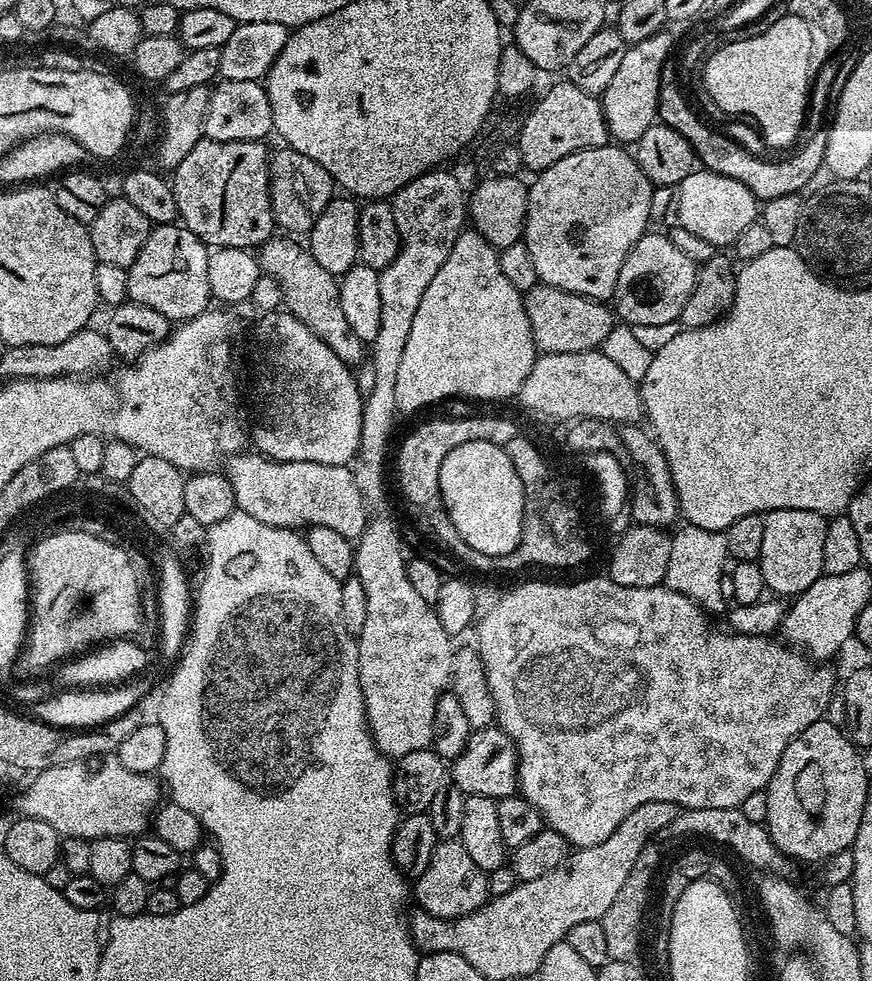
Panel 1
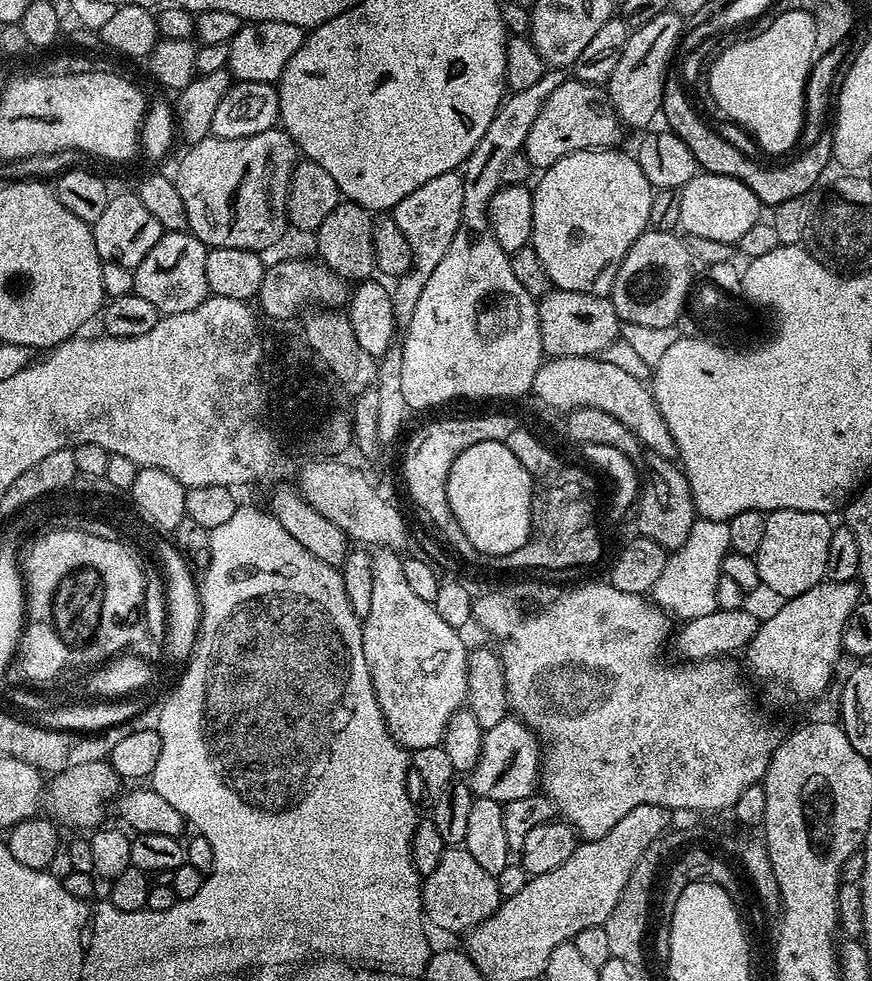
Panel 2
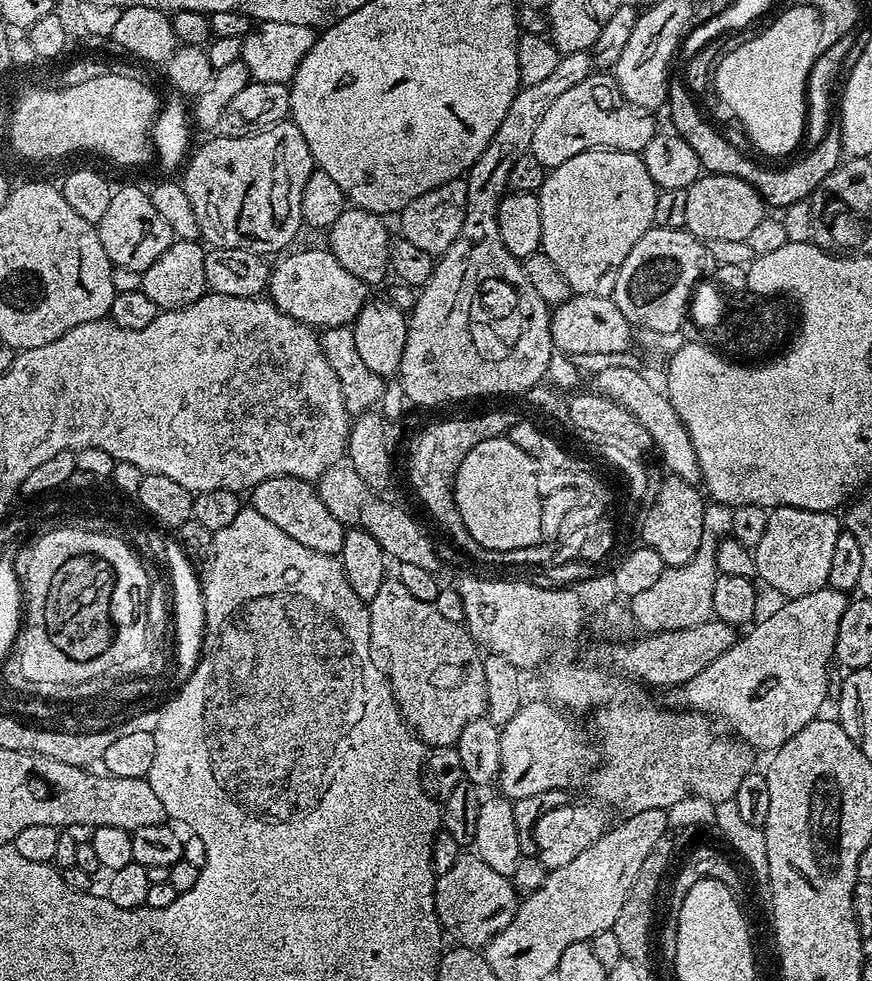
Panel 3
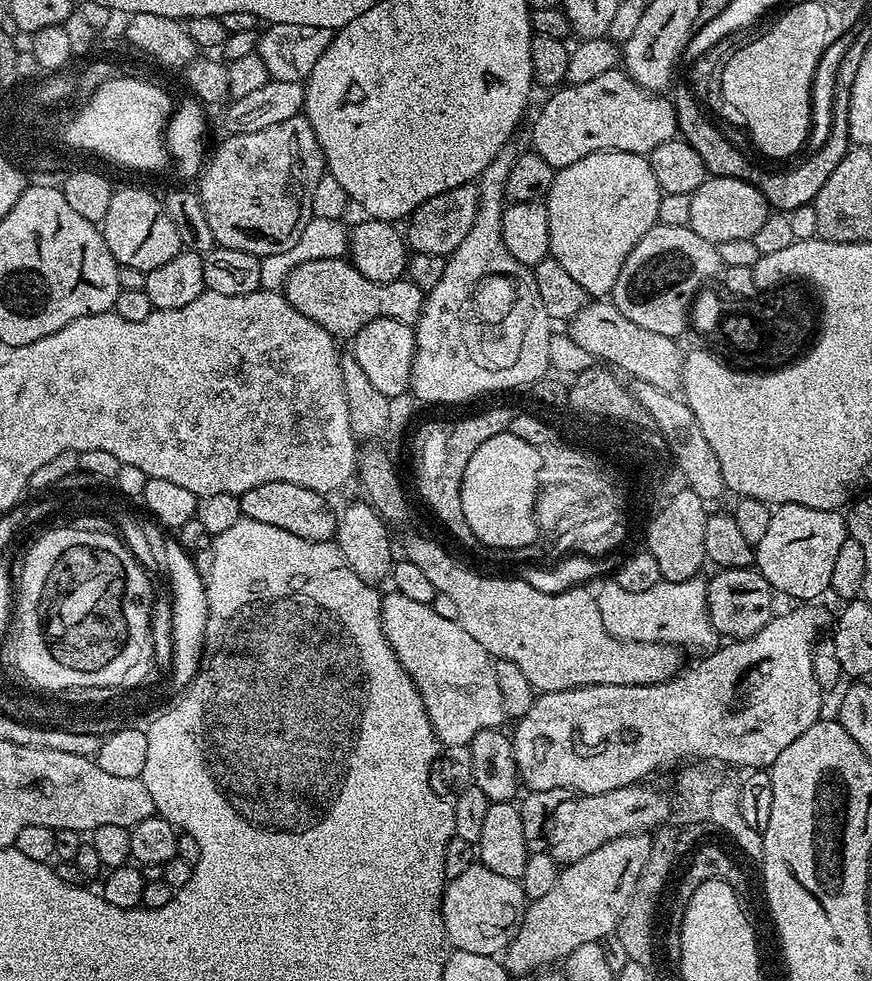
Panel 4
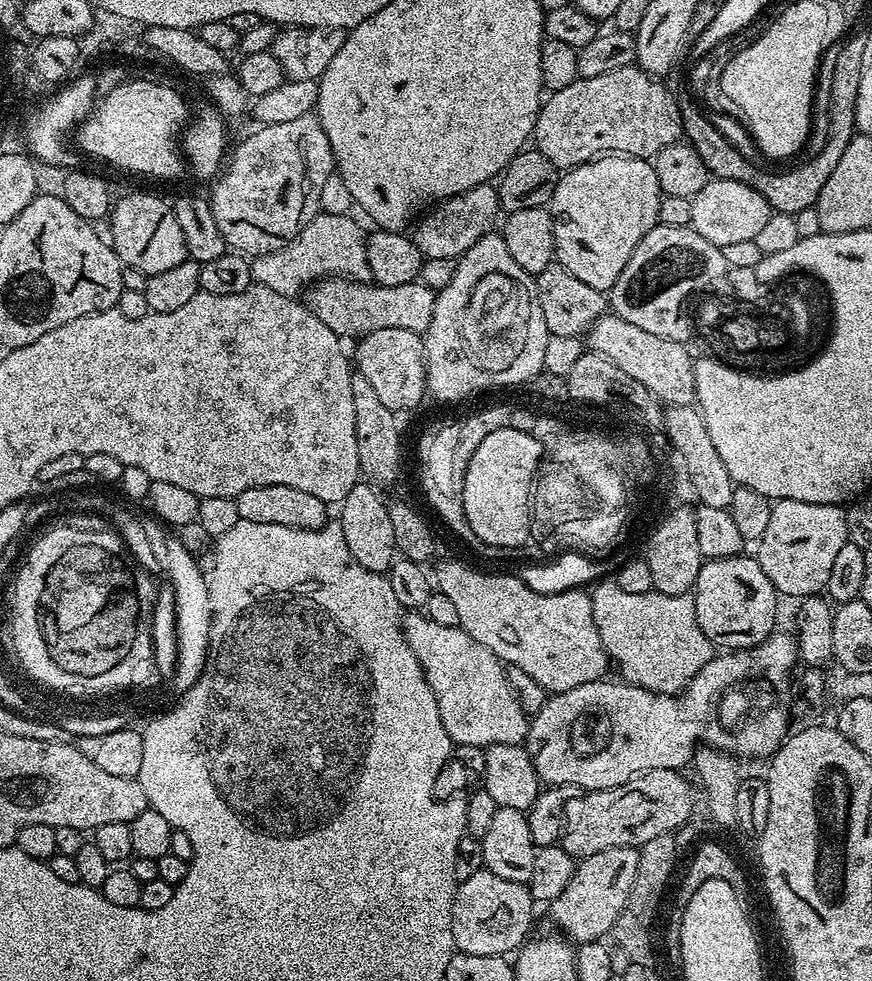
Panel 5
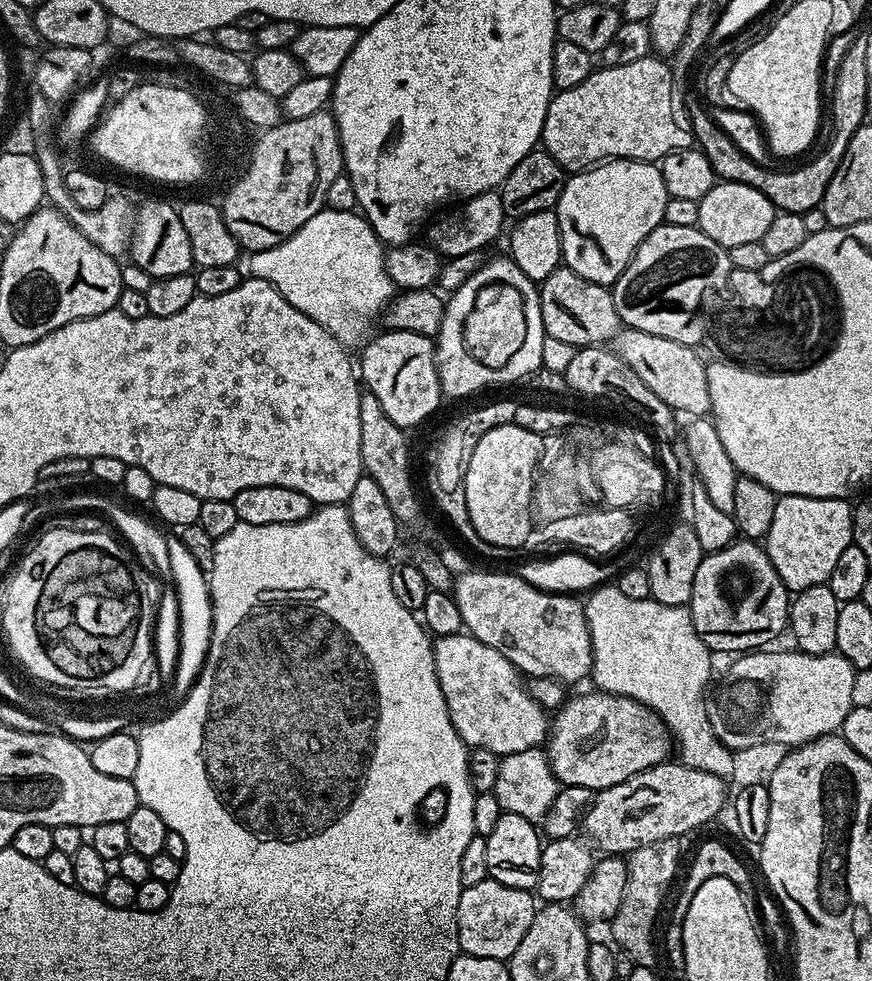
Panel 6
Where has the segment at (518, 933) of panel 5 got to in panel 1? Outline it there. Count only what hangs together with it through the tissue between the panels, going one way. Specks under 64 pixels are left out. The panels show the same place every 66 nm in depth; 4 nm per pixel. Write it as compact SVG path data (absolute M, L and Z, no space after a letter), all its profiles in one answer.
M459 839L440 840L436 845L434 854L430 858L430 866L414 880L414 900L418 903L419 911L429 912L438 918L457 920L468 916L487 904L488 873L484 872L474 863L474 858L466 854Z

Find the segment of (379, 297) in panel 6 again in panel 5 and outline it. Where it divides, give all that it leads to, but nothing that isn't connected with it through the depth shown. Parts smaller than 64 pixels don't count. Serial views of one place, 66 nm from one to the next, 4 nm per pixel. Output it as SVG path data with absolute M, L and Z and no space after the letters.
M321 211L304 227L302 234L294 238L294 242L282 250L262 254L251 261L253 281L293 298L299 297L302 290L324 277L341 276L355 281L367 281L370 273L366 258L366 232L360 229L358 221L351 218L348 214Z

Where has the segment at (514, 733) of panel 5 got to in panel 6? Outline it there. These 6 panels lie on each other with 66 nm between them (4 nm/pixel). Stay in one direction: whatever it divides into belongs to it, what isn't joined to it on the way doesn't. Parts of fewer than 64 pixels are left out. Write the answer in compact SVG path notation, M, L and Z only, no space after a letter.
M459 632L439 637L432 649L450 720L469 749L485 748L502 757L539 748L547 741L549 713L530 698L521 673L494 646L486 646L478 638Z

